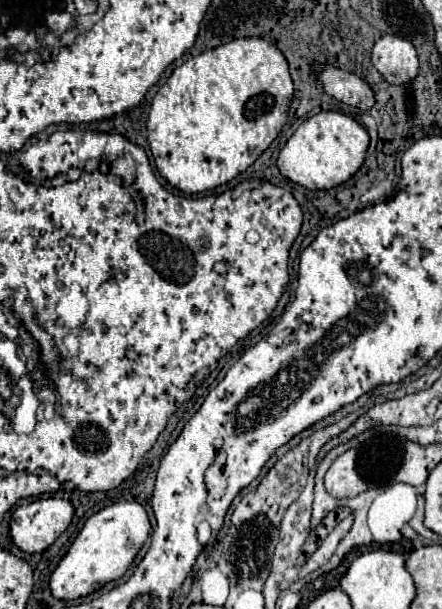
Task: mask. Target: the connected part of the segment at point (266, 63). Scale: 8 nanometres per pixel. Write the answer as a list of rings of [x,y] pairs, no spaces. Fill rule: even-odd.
[[[242,38],[220,48],[202,52],[200,56],[174,68],[166,86],[154,96],[148,114],[148,144],[158,172],[170,186],[184,194],[198,194],[230,182],[272,144],[286,122],[286,110],[294,96],[288,64],[282,52],[266,40]]]

